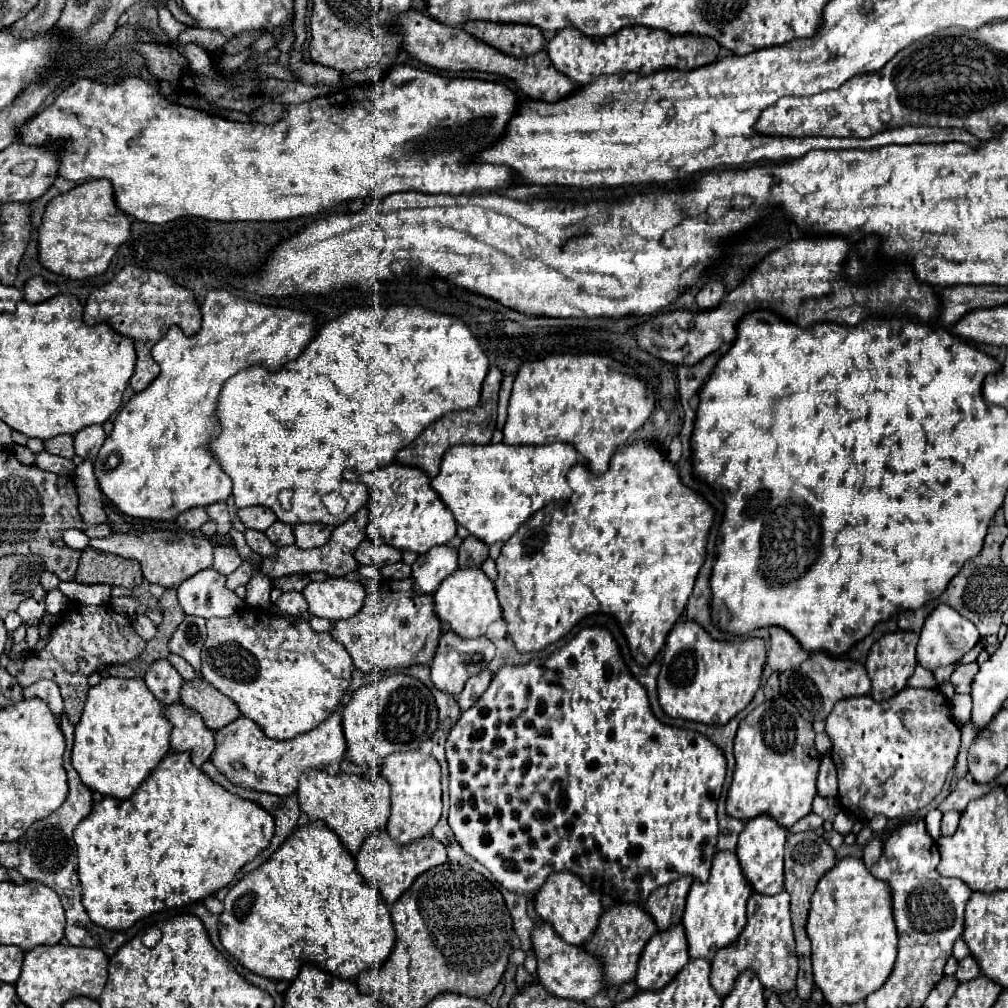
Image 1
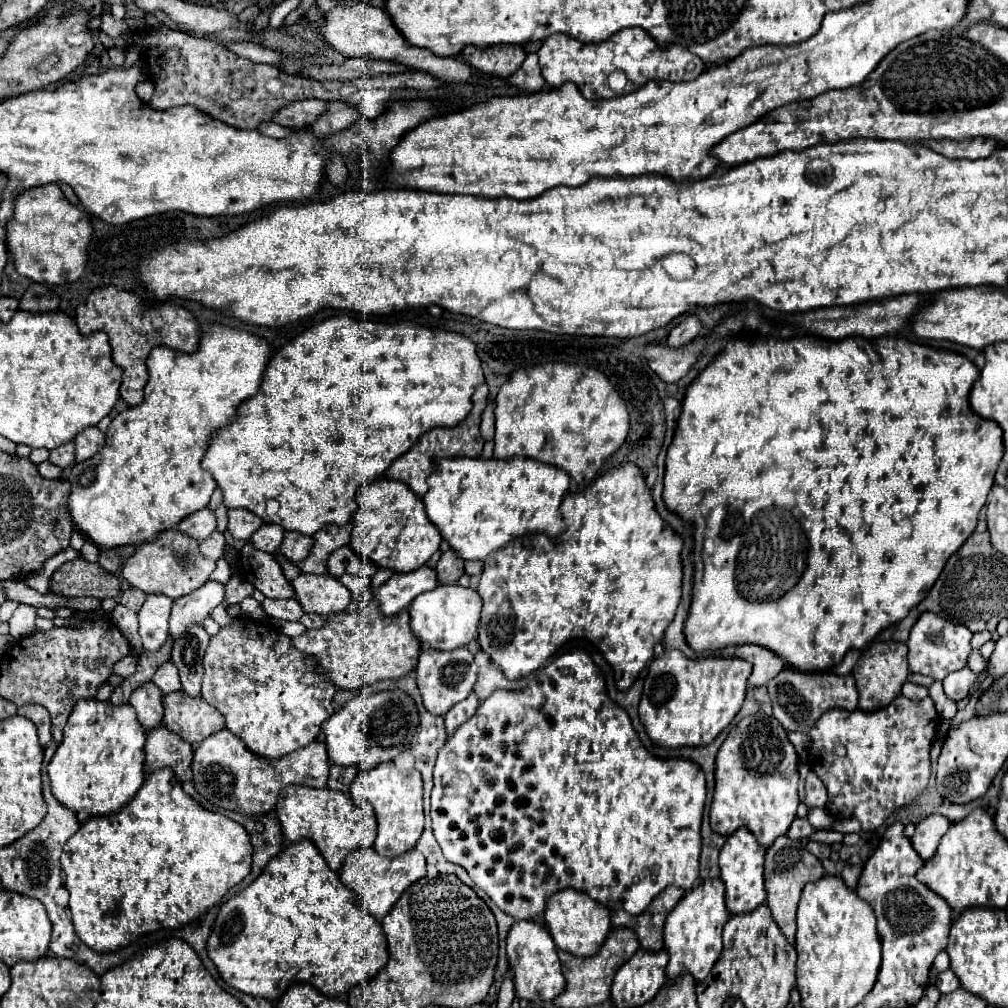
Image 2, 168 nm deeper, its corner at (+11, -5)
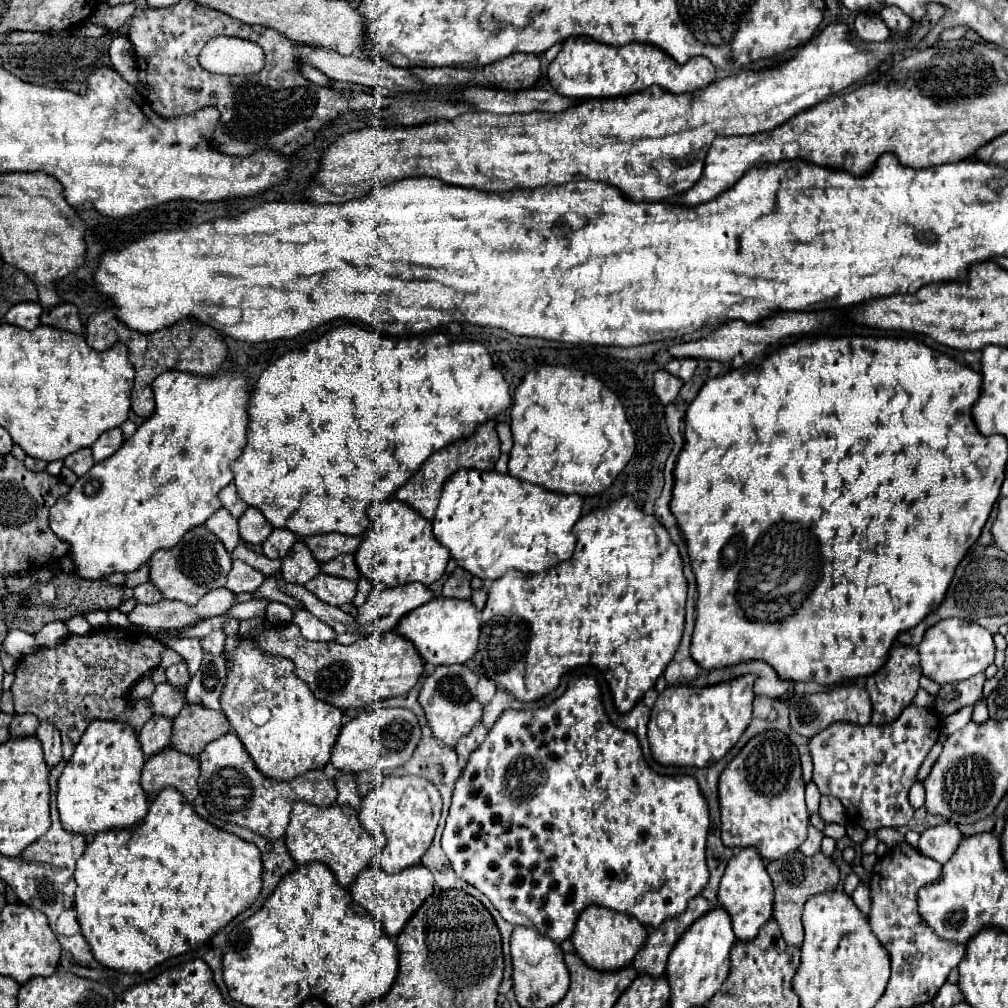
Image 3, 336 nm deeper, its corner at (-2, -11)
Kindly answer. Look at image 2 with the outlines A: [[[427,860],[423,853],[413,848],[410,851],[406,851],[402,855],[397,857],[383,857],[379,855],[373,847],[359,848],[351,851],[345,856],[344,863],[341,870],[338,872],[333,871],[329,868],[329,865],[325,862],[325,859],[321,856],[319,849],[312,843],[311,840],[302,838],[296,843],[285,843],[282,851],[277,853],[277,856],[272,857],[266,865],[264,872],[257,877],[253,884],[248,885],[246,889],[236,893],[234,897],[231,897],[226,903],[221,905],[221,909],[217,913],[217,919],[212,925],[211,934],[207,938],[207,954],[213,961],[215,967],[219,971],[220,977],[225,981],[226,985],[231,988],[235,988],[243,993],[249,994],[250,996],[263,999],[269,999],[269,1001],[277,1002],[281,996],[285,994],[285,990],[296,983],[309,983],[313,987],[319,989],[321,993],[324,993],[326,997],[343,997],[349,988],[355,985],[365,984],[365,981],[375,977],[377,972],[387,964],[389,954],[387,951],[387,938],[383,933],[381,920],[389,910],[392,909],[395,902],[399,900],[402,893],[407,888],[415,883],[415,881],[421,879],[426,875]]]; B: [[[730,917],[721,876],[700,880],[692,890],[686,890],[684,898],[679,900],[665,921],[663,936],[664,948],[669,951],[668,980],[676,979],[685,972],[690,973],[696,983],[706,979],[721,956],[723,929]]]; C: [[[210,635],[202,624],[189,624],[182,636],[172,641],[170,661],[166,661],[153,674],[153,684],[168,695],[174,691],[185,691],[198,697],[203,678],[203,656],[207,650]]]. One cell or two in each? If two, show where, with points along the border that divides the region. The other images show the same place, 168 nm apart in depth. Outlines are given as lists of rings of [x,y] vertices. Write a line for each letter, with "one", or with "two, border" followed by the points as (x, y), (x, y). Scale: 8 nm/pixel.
A: two, border (338, 871), (340, 879), (356, 893), (366, 909), (379, 922)
B: one
C: two, border (170, 660), (177, 669), (182, 689)

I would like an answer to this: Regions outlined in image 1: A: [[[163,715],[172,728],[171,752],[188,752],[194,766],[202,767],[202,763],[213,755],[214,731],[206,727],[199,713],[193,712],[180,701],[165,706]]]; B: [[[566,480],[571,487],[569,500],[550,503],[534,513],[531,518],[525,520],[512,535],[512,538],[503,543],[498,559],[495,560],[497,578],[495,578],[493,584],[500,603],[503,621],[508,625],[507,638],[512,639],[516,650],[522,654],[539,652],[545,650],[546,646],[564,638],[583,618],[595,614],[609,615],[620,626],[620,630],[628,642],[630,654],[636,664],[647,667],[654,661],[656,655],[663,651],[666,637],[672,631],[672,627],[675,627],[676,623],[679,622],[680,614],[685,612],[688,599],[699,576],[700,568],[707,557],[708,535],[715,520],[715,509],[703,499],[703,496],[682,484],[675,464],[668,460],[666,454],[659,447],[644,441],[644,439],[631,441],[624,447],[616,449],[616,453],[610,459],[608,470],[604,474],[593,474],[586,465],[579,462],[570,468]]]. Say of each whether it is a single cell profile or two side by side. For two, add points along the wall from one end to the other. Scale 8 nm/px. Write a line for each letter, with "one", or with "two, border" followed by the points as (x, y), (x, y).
A: one
B: one

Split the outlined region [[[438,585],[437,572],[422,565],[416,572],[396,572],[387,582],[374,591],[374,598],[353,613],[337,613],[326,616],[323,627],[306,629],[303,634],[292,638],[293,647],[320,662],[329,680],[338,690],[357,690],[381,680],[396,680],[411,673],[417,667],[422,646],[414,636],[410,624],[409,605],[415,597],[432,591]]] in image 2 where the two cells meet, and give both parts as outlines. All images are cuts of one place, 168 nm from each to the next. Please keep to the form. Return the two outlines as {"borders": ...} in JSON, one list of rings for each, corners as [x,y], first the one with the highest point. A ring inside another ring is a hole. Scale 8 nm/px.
{"borders":[[[[425,564],[416,572],[396,572],[374,591],[374,599],[385,616],[393,616],[409,608],[415,597],[432,591],[437,585],[437,572]]],[[[374,598],[353,613],[342,612],[326,616],[323,627],[306,629],[303,634],[292,638],[292,641],[295,649],[313,656],[320,662],[322,669],[328,674],[329,680],[336,685],[338,690],[354,691],[376,683],[376,681],[400,679],[416,669],[422,650],[421,641],[414,636],[411,629],[408,608],[395,613],[393,616],[385,616],[380,604]]]]}

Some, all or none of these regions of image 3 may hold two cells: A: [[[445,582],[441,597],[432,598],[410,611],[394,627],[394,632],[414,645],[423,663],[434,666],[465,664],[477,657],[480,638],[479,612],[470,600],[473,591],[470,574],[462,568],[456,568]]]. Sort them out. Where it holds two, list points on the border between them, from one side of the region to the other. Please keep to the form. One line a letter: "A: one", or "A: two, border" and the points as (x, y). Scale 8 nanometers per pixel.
A: two, border (442, 596), (456, 598), (469, 600)

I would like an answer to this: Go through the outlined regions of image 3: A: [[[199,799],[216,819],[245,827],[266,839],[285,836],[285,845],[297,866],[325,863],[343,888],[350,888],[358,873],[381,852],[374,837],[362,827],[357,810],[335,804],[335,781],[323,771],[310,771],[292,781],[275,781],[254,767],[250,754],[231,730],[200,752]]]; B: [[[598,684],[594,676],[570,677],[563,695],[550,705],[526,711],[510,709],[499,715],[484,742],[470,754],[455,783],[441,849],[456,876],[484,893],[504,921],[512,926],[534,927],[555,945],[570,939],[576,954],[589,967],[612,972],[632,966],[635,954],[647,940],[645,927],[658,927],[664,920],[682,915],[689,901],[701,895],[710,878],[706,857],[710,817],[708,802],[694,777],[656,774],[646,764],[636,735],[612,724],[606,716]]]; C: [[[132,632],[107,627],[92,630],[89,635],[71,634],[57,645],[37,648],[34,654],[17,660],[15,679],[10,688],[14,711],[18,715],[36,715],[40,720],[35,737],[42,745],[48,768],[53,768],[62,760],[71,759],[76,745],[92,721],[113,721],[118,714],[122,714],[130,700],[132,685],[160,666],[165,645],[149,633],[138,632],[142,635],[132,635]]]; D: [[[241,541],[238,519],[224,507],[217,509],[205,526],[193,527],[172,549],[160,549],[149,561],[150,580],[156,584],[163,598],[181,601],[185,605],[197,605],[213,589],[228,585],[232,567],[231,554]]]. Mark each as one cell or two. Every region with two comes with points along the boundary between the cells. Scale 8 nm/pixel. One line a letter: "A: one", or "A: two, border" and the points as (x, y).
A: two, border (334, 804), (323, 807), (298, 800), (288, 813), (288, 822), (284, 831), (285, 835)
B: two, border (645, 926), (629, 914), (590, 904), (579, 915), (571, 939)
C: two, border (40, 722), (46, 720), (55, 726), (60, 737), (63, 759)
D: two, border (204, 526), (219, 540), (231, 553)

